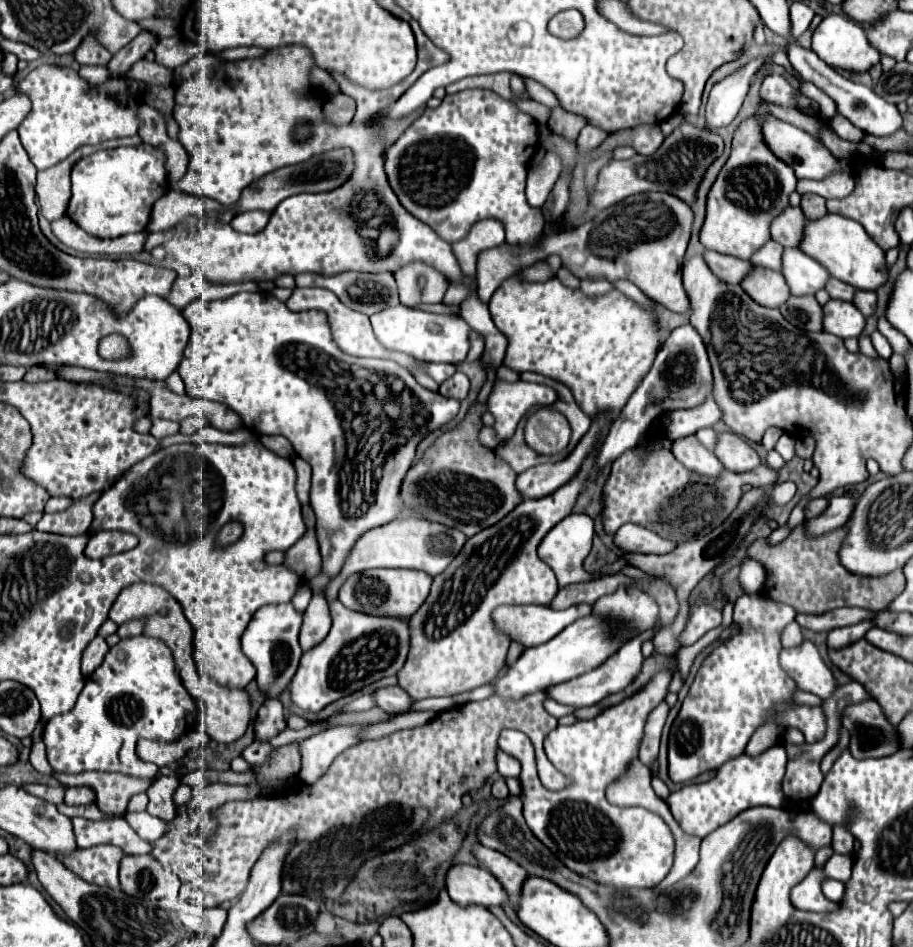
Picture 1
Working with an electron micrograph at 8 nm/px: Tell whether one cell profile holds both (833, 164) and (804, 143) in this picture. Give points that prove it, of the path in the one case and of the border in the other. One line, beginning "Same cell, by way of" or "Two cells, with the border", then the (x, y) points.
Same cell, by way of (817, 159)

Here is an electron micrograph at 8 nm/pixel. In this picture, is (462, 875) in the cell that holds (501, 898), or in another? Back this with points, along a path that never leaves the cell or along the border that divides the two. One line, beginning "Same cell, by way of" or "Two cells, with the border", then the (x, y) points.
Same cell, by way of (494, 895)

